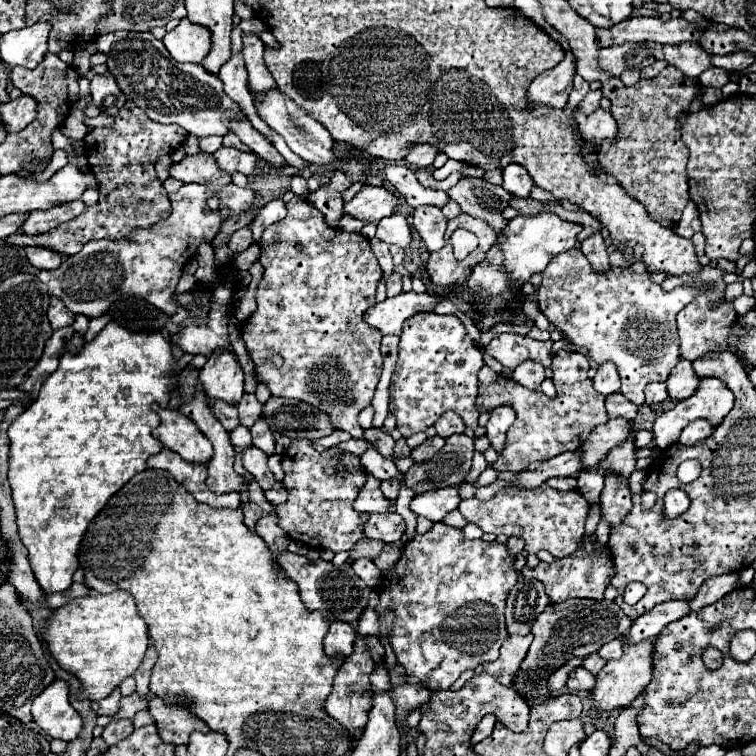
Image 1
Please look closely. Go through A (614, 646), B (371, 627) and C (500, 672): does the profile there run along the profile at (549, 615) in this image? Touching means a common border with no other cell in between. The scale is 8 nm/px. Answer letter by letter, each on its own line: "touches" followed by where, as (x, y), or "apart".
A: touches (610, 641)
B: apart
C: touches (523, 659)

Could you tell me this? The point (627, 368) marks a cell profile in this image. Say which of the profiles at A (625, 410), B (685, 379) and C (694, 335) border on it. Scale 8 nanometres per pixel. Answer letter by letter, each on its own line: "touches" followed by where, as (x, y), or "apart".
A: touches (628, 399)
B: touches (672, 370)
C: touches (681, 309)

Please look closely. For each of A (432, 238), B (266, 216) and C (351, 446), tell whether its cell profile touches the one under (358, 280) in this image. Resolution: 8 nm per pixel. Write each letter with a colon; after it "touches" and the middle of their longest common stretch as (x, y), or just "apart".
A: apart
B: touches (276, 222)
C: touches (356, 438)

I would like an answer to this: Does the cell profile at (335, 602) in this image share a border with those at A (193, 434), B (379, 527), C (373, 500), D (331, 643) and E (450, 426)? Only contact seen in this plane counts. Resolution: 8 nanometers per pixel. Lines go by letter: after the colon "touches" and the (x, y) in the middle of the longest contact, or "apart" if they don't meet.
A: apart
B: apart
C: apart
D: touches (346, 623)
E: apart

